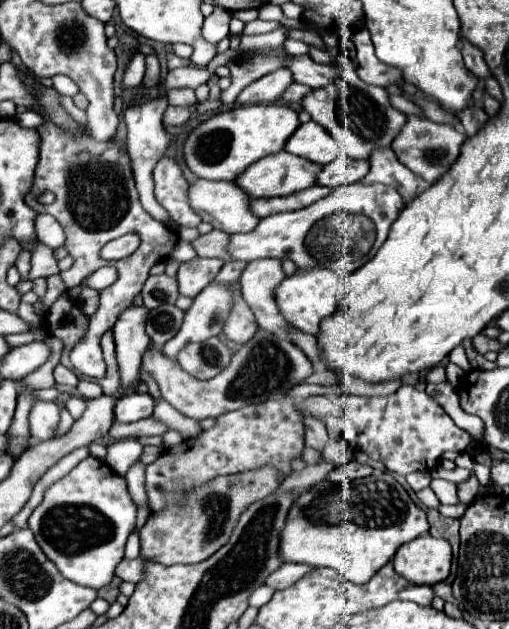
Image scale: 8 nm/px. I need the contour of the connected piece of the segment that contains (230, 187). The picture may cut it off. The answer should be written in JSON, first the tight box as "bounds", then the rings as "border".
{"bounds":[189,179,261,233],"border":[[[197,179],[189,187],[189,201],[193,211],[199,213],[201,219],[211,223],[215,229],[239,229],[225,233],[251,231],[261,221],[251,213],[249,197],[235,195],[235,183]]]}

